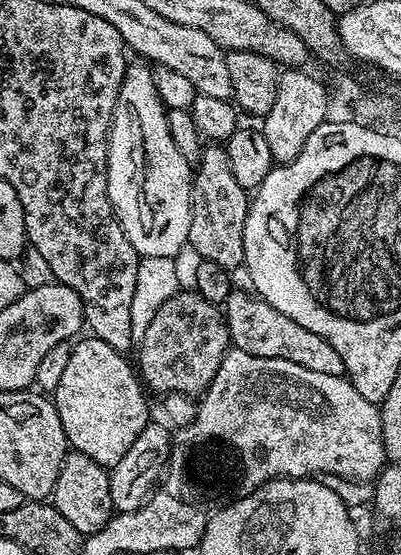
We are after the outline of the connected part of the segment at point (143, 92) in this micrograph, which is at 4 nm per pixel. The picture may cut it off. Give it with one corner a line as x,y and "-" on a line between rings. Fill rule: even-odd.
134,62
127,66
126,76
120,85
120,93
116,97
114,116
110,122
108,140
110,148
106,158
108,197
114,206
114,215
118,219
118,224
124,229
128,241
132,241
132,245
138,250
139,256
173,259
174,255
179,253
180,247
190,241
188,229
190,228
192,165
184,161
180,149
176,149
176,141
172,141
172,133
168,133
166,120
168,108
162,104
156,93
153,70
145,62

